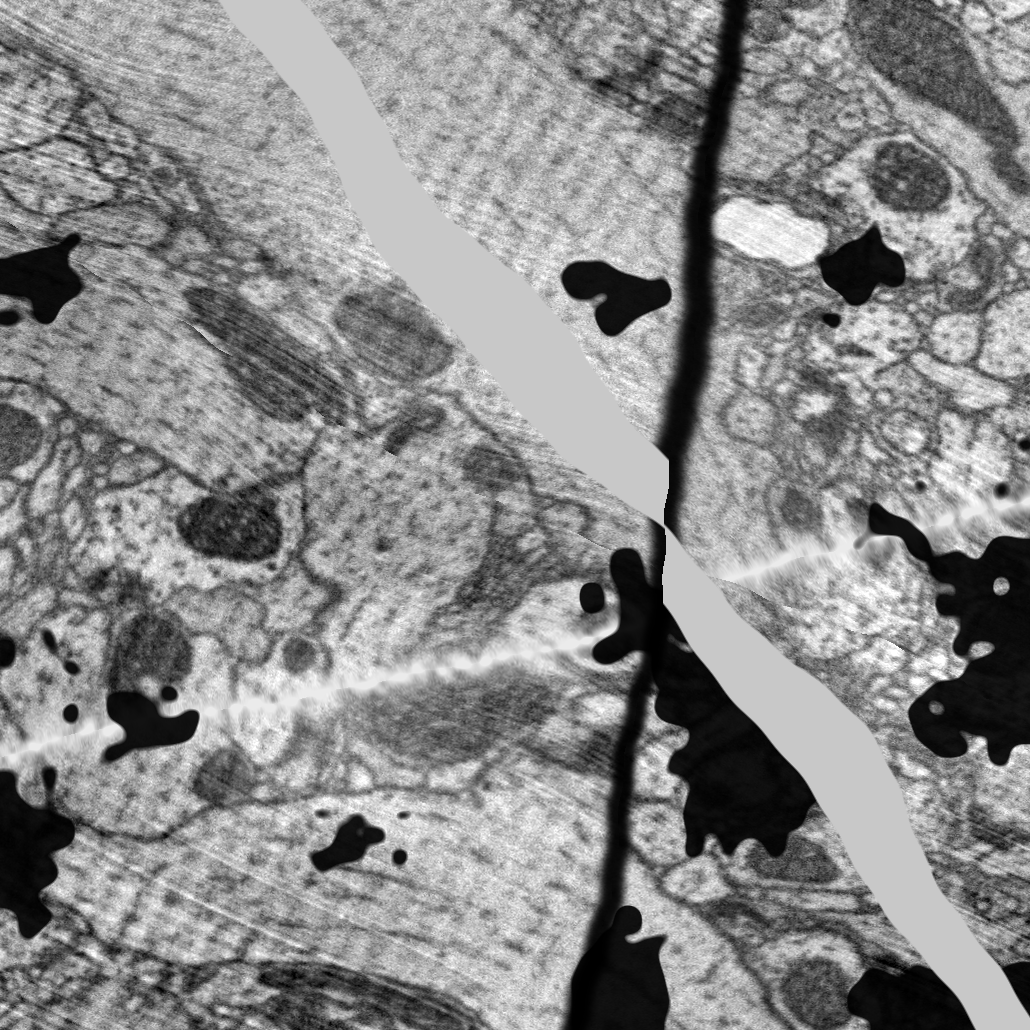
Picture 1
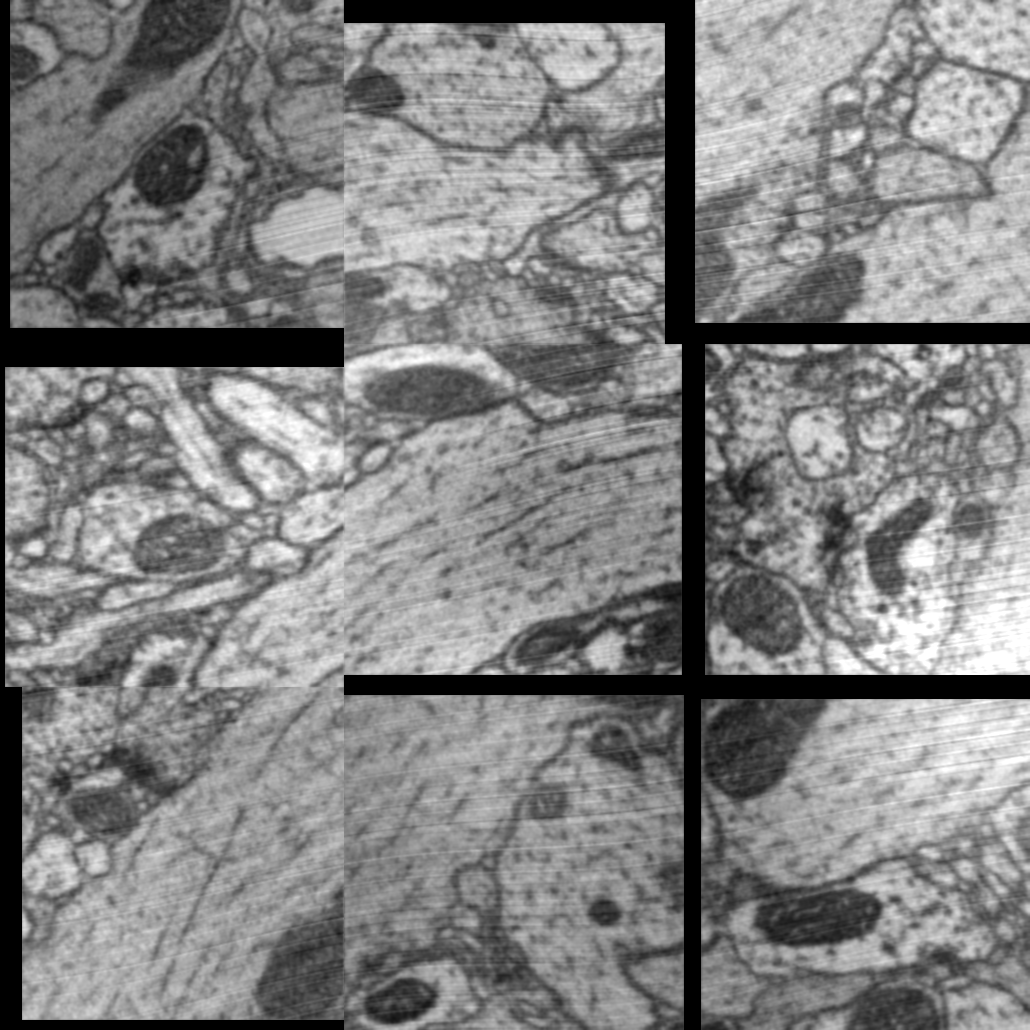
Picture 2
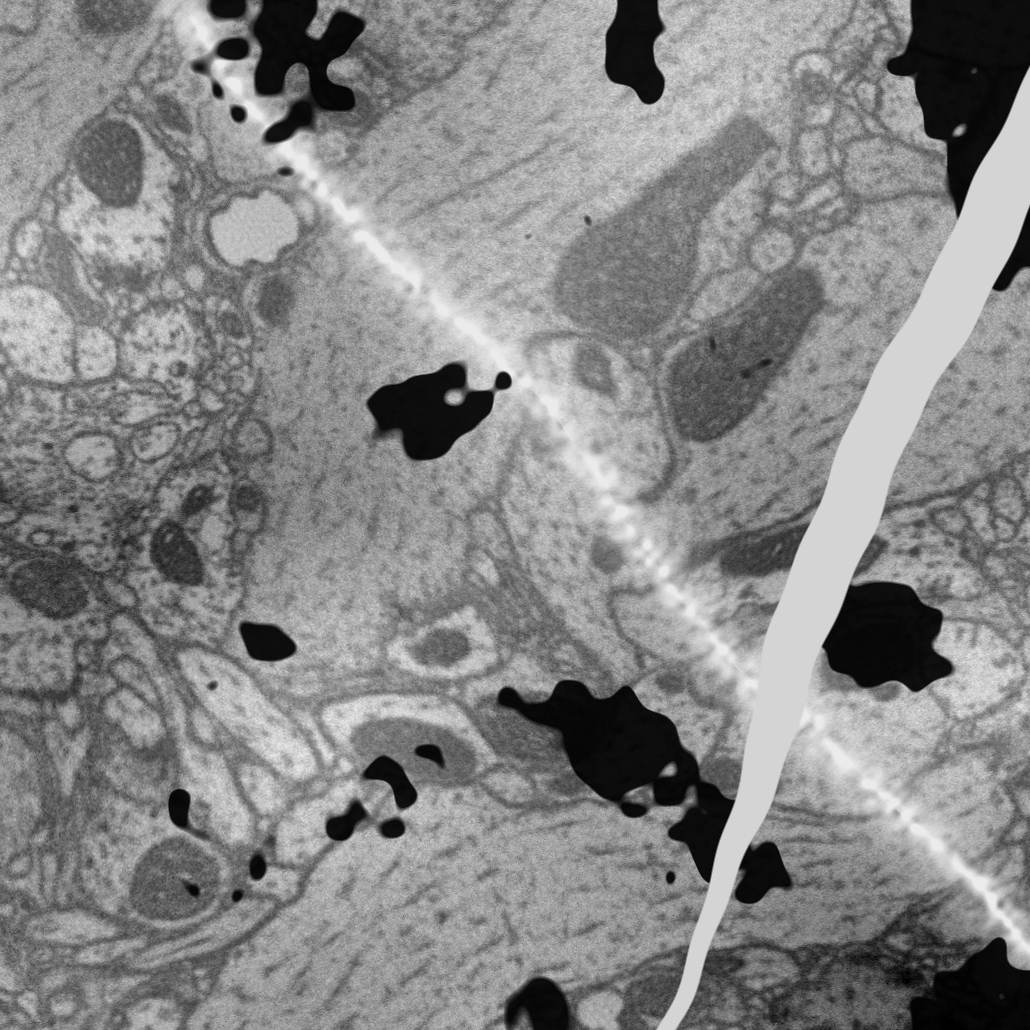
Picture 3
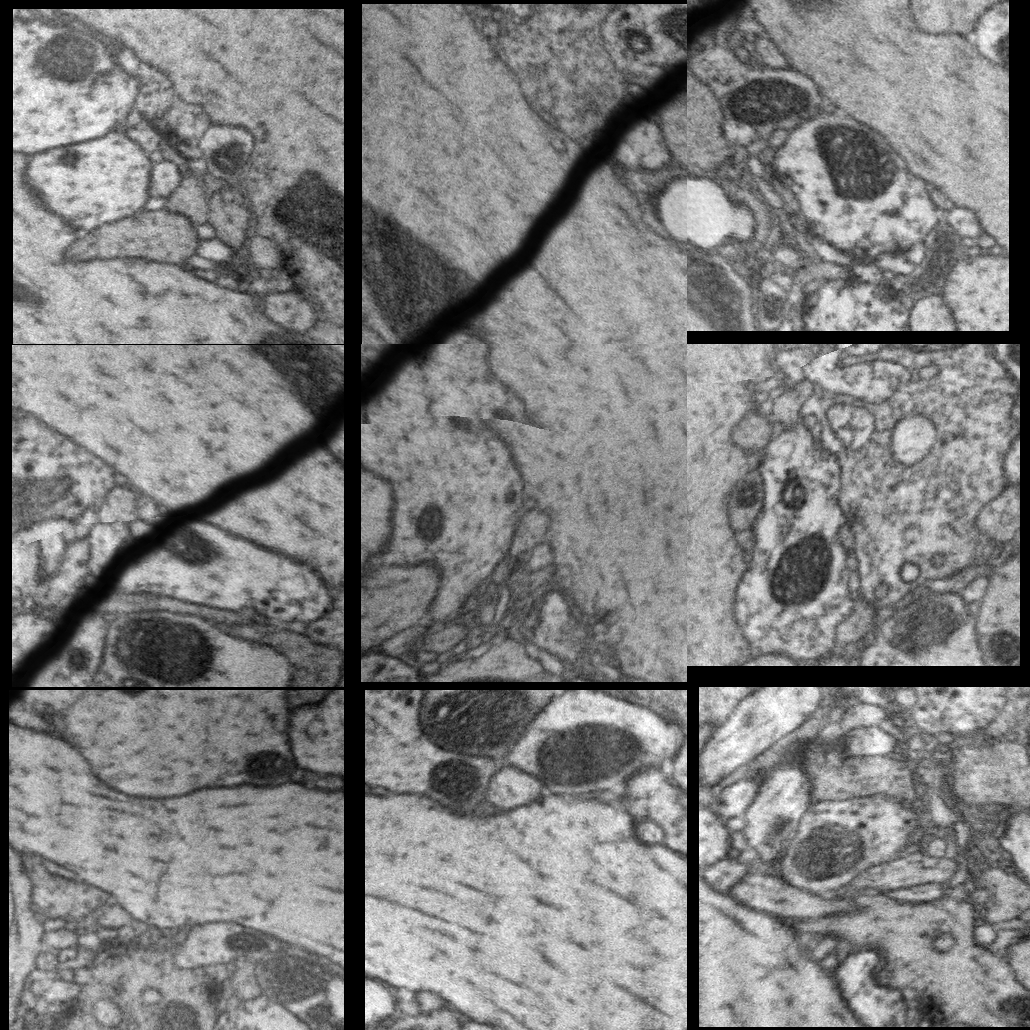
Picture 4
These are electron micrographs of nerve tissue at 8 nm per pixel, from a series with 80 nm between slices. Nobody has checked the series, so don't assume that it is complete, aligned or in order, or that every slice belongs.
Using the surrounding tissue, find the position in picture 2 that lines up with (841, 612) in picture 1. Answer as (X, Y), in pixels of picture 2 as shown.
(914, 607)

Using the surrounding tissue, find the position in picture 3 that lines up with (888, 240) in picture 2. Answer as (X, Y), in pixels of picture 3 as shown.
(854, 240)

